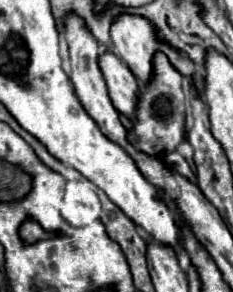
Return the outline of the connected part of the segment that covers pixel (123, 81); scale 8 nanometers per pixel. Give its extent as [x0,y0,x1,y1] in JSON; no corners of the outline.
[98,50,138,118]

